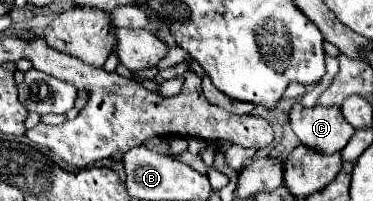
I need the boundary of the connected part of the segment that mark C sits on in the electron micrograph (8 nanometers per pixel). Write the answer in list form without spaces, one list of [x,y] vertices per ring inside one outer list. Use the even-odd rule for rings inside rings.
[[[294,105],[290,125],[302,145],[324,155],[342,151],[354,135],[354,127],[342,117],[338,107],[304,109],[302,105]]]

